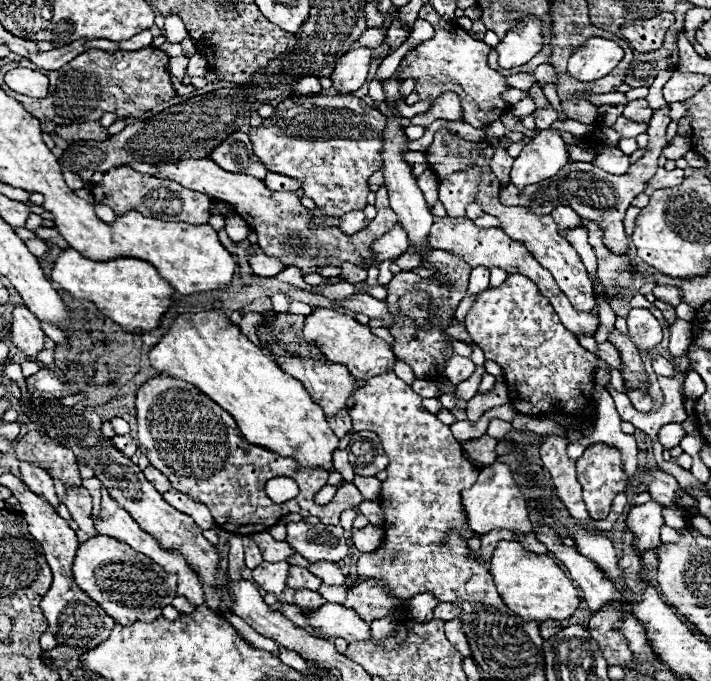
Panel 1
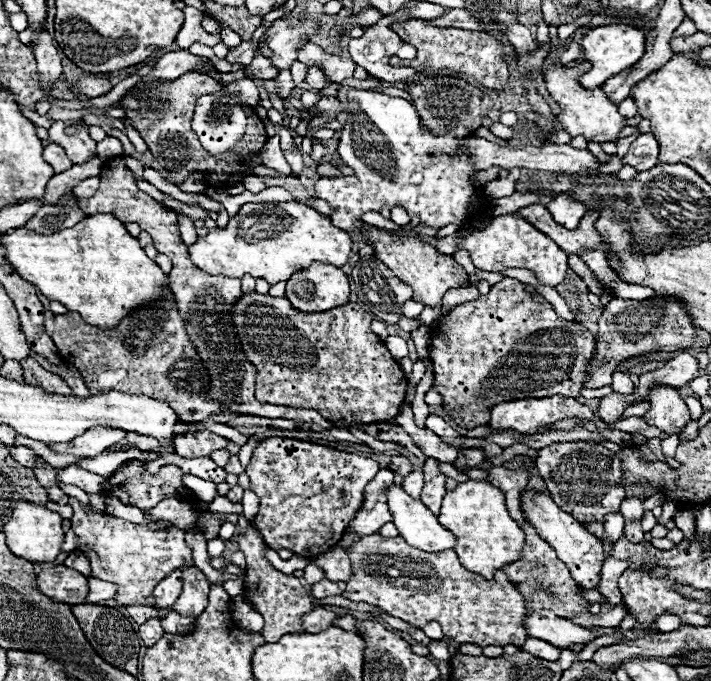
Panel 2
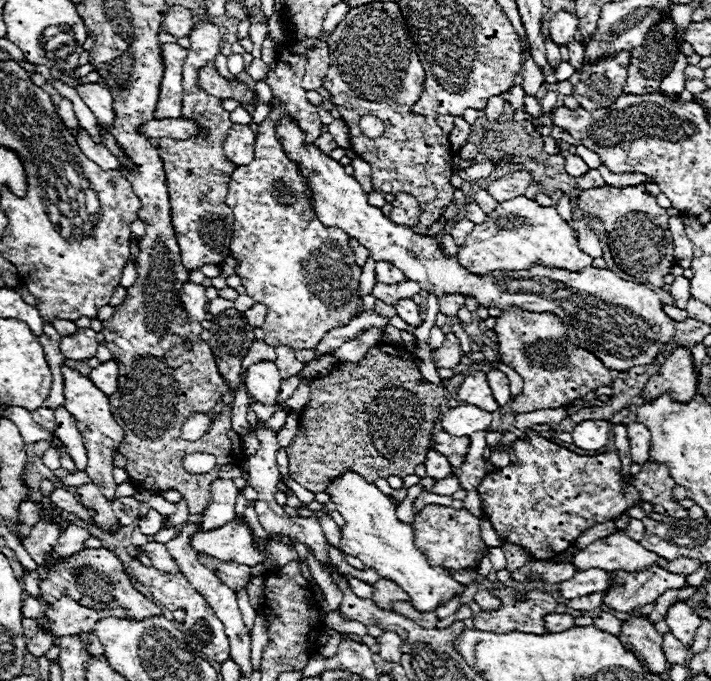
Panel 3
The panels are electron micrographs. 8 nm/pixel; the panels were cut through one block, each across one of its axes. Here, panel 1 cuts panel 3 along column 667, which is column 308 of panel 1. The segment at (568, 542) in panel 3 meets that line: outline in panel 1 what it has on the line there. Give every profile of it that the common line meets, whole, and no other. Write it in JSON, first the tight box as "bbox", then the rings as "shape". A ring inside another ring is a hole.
{"bbox":[136,376,362,534],"shape":[[[156,376],[140,386],[136,396],[138,412],[138,450],[146,454],[150,464],[168,476],[172,486],[194,500],[206,504],[216,524],[244,526],[244,528],[222,528],[238,534],[254,534],[274,526],[284,514],[298,512],[302,516],[318,516],[322,522],[340,522],[342,510],[356,510],[362,502],[360,492],[352,484],[338,488],[334,500],[326,506],[314,502],[314,496],[324,488],[328,470],[322,468],[302,468],[294,458],[282,458],[262,446],[246,442],[230,414],[222,410],[216,402],[206,398],[198,388],[174,380],[170,376]],[[274,476],[290,476],[298,482],[300,494],[294,502],[276,504],[266,492],[264,484]]]}

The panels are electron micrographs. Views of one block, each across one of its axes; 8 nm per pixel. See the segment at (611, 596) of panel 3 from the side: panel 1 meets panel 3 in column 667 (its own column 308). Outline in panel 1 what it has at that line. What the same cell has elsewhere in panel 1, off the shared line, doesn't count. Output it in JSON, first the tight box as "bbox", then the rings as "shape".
{"bbox":[286,566,322,590],"shape":[[[290,566],[286,584],[288,584],[288,588],[294,588],[294,590],[318,590],[322,580],[318,576],[314,576],[312,572],[308,572],[308,568]]]}

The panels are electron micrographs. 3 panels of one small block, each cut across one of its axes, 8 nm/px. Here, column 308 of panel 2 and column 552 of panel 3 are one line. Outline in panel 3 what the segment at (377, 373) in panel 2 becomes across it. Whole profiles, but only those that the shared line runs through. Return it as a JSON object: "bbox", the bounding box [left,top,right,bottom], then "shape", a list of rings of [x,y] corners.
{"bbox":[494,308,612,414],"shape":[[[510,308],[496,320],[494,330],[498,334],[500,360],[518,372],[524,380],[522,394],[518,394],[510,404],[514,414],[570,406],[574,400],[584,398],[588,392],[612,384],[610,370],[604,368],[604,364],[588,350],[572,346],[566,338],[562,320],[550,312],[536,314]]]}

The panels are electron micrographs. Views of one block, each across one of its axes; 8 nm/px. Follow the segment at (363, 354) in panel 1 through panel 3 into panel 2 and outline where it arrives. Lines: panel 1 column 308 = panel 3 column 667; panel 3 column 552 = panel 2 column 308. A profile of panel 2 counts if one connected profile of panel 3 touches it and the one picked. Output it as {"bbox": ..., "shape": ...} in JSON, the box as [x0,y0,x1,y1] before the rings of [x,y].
{"bbox":[286,262,348,314],"shape":[[[312,262],[306,270],[290,276],[286,282],[286,298],[294,308],[306,314],[328,312],[348,304],[348,276],[334,266]]]}

